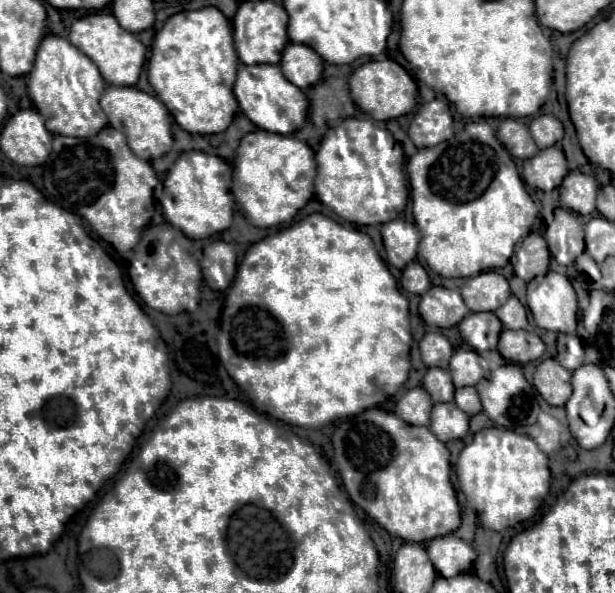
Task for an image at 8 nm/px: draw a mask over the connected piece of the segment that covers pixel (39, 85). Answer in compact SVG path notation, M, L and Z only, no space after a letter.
M47 35L41 41L33 71L27 77L27 87L33 105L39 113L43 113L45 125L51 133L67 137L93 137L107 125L107 117L99 107L99 97L107 83L103 81L97 65L63 37Z

